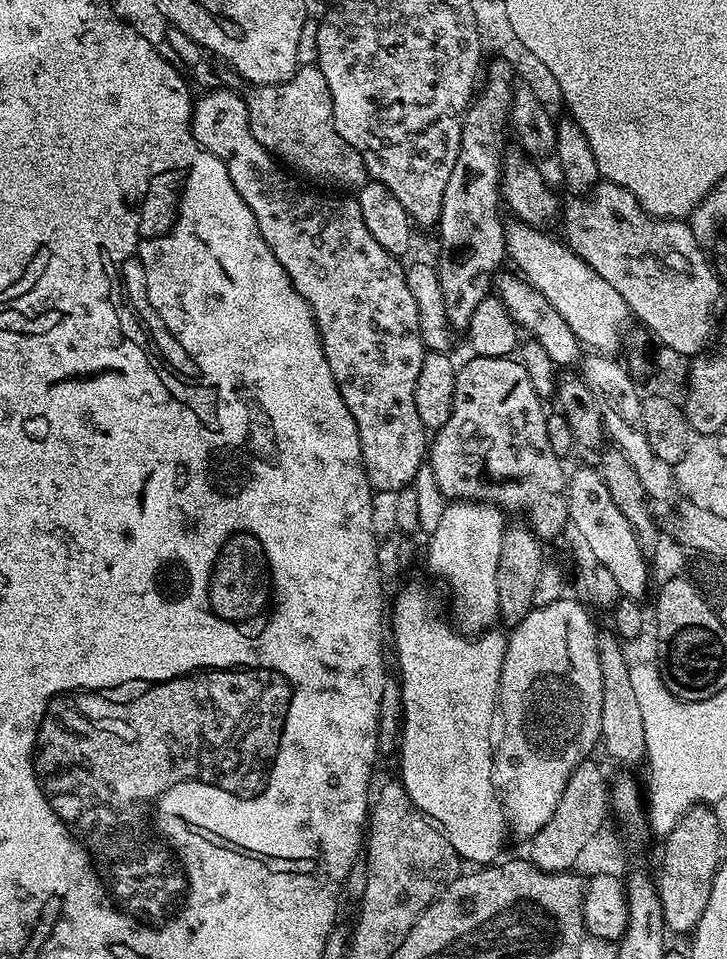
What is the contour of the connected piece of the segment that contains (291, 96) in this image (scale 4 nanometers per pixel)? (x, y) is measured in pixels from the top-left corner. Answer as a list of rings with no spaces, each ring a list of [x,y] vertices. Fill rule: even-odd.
[[[315,63],[306,64],[286,82],[257,84],[243,93],[250,130],[285,169],[301,172],[324,184],[359,190],[370,179],[362,154],[358,154],[358,150],[354,150],[334,126],[334,106],[330,86],[326,86],[326,74],[322,74]]]

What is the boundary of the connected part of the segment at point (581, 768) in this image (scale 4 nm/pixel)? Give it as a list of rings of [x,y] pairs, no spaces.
[[[592,758],[584,760],[576,767],[574,774],[570,774],[570,782],[566,782],[566,790],[562,790],[558,807],[554,814],[550,814],[550,822],[546,822],[546,826],[542,826],[542,830],[538,830],[538,834],[534,834],[532,839],[527,841],[527,859],[544,872],[566,872],[574,869],[581,849],[585,848],[586,842],[589,842],[600,828],[605,827],[607,820],[604,819],[610,816],[610,780],[609,777],[604,777],[603,770],[594,761]]]

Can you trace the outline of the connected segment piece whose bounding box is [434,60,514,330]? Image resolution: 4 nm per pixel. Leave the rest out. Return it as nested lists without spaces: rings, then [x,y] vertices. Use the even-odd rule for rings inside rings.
[[[504,60],[493,62],[488,82],[475,93],[464,113],[458,162],[446,194],[442,194],[440,231],[440,261],[434,267],[442,282],[442,302],[446,302],[446,318],[454,330],[467,330],[470,317],[478,302],[493,291],[494,281],[505,263],[504,229],[506,220],[500,217],[502,151],[500,139],[504,136],[504,120],[509,119],[512,105],[514,77]]]

